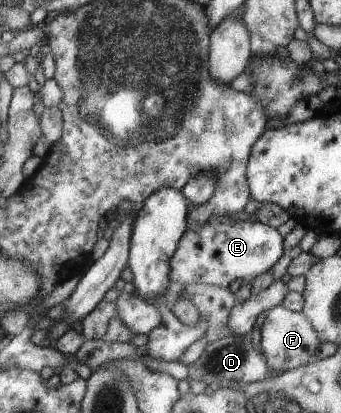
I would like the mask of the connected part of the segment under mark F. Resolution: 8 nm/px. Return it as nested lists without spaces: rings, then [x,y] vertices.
[[[279,305],[270,309],[260,327],[260,344],[265,357],[266,366],[271,372],[298,368],[314,359],[313,351],[321,344],[314,327],[307,317],[299,312],[292,312]]]

